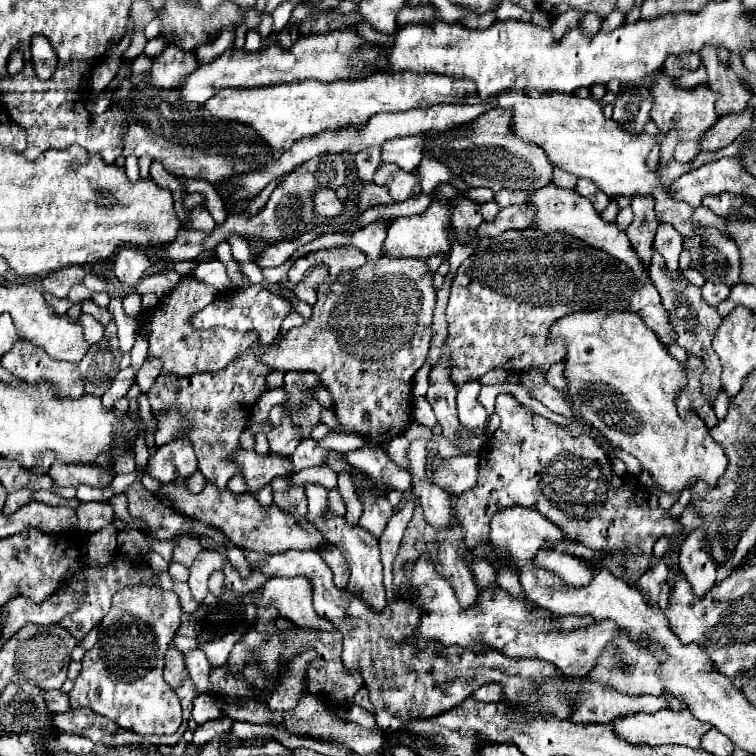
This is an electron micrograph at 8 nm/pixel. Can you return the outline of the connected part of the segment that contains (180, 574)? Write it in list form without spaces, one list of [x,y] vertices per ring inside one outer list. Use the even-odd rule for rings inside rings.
[[[172,562],[170,568],[168,568],[168,574],[174,582],[186,582],[188,580],[188,568],[180,562]]]

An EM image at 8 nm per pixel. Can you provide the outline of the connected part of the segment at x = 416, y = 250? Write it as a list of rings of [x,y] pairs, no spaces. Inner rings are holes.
[[[434,198],[430,208],[424,214],[410,216],[410,218],[398,218],[390,224],[388,236],[382,246],[382,256],[386,258],[426,258],[426,252],[448,254],[450,252],[450,240],[446,234],[448,224],[450,224],[450,204]]]

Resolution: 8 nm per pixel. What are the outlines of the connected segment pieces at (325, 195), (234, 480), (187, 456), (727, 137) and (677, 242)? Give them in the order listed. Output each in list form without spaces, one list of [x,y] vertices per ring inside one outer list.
[[[326,188],[316,190],[312,202],[314,202],[314,212],[316,212],[318,216],[334,218],[334,216],[342,214],[342,210],[344,210],[344,204],[342,204],[342,200],[336,196],[334,190],[326,190]]]
[[[241,474],[233,476],[228,481],[227,488],[236,494],[244,494],[248,492],[248,486]]]
[[[172,440],[156,450],[150,458],[146,472],[160,482],[174,482],[178,478],[188,478],[198,470],[198,460],[190,442]]]
[[[750,110],[742,112],[742,114],[728,114],[722,116],[710,130],[706,130],[706,134],[698,140],[698,154],[700,152],[718,152],[724,146],[732,144],[746,128],[750,128],[750,124],[754,122]]]
[[[660,224],[656,238],[654,238],[654,250],[658,250],[666,258],[670,270],[676,270],[678,258],[680,258],[680,252],[682,252],[680,232],[676,232],[670,224]]]

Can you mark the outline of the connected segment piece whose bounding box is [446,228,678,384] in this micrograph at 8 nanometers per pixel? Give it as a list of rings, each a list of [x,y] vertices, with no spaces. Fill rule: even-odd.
[[[506,230],[498,238],[482,238],[474,248],[474,286],[466,286],[466,278],[454,278],[450,288],[450,302],[446,308],[448,316],[448,352],[450,352],[450,378],[454,384],[466,384],[478,380],[494,368],[526,372],[530,368],[548,370],[552,364],[564,360],[566,344],[560,338],[550,338],[550,326],[572,312],[580,310],[628,310],[636,312],[650,330],[654,330],[664,346],[676,342],[676,332],[670,324],[668,312],[660,302],[652,282],[640,284],[634,272],[624,264],[588,246],[586,242],[554,232],[542,234],[540,230]]]

